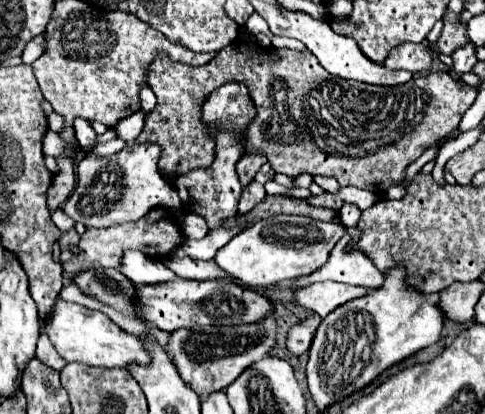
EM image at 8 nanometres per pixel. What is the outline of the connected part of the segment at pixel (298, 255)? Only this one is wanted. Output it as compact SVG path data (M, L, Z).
M277 214L259 220L251 228L245 228L235 238L231 238L231 242L217 252L215 262L221 270L225 270L245 286L279 284L283 280L309 276L311 272L321 268L343 234L345 230L339 224L313 220L307 216Z

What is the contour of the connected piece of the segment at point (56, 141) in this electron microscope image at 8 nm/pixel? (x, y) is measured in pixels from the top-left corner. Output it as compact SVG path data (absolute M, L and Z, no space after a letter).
M47 130L45 138L43 138L43 152L45 152L47 156L59 156L59 154L63 154L63 150L65 150L67 154L71 154L71 148L67 148L67 146L63 144L63 140L59 138L59 134Z

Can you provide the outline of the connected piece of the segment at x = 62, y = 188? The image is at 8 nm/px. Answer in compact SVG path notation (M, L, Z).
M75 150L73 156L59 156L57 160L57 166L59 166L59 172L53 176L53 182L51 182L51 188L47 190L47 204L49 204L49 210L53 212L55 208L59 208L71 194L73 186L75 186L75 172L73 172L73 162L75 162L75 156L79 154L81 150Z

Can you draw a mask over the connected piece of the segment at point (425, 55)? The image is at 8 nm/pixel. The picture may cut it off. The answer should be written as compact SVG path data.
M403 42L395 46L389 56L385 58L385 66L391 70L409 70L409 72L421 72L429 70L431 66L431 50L427 44L413 44L413 42Z

